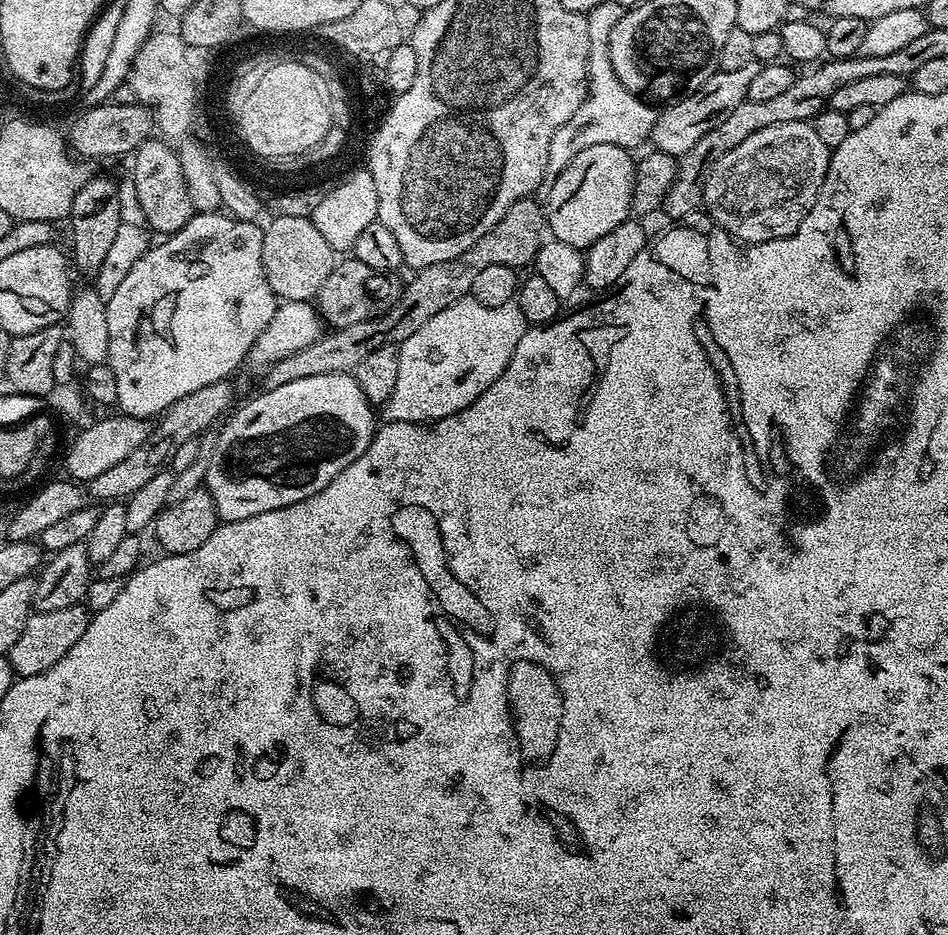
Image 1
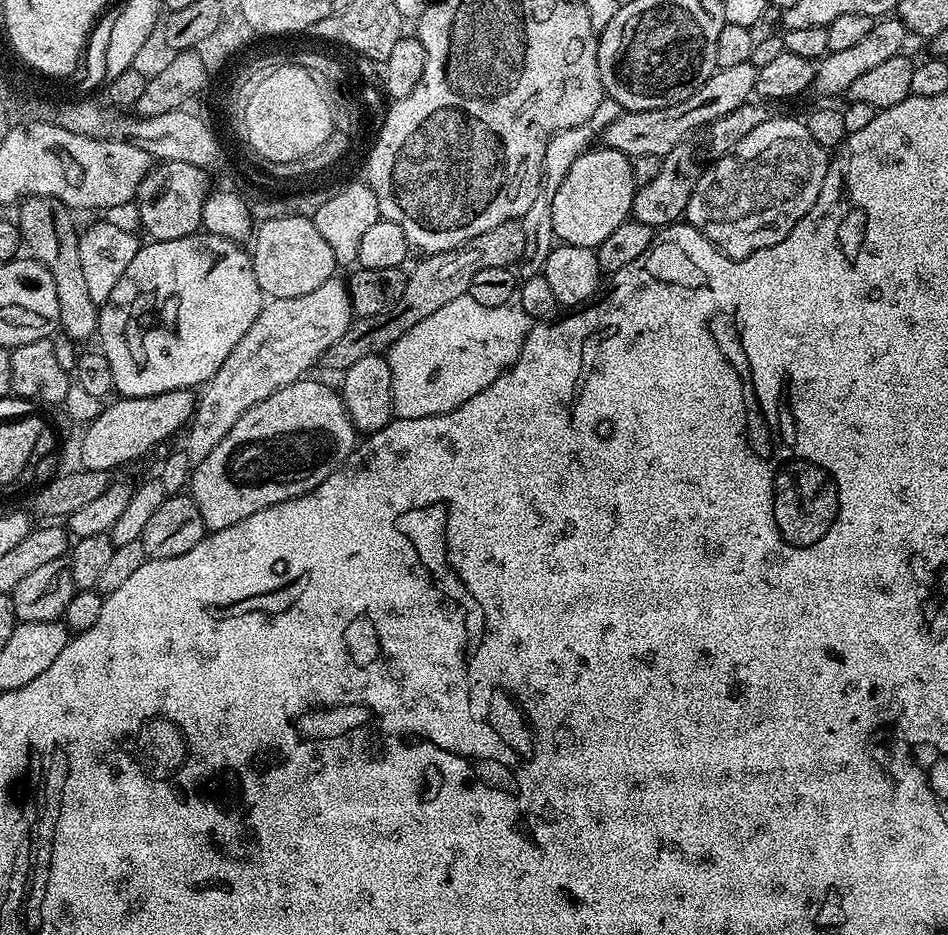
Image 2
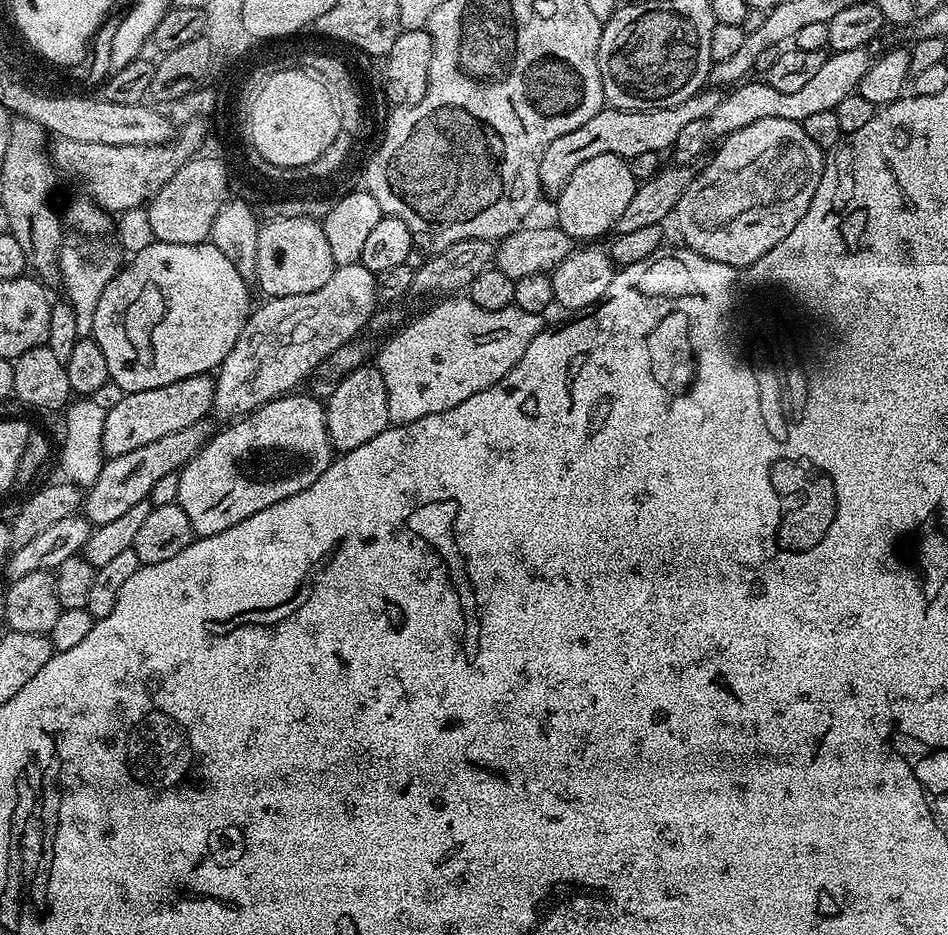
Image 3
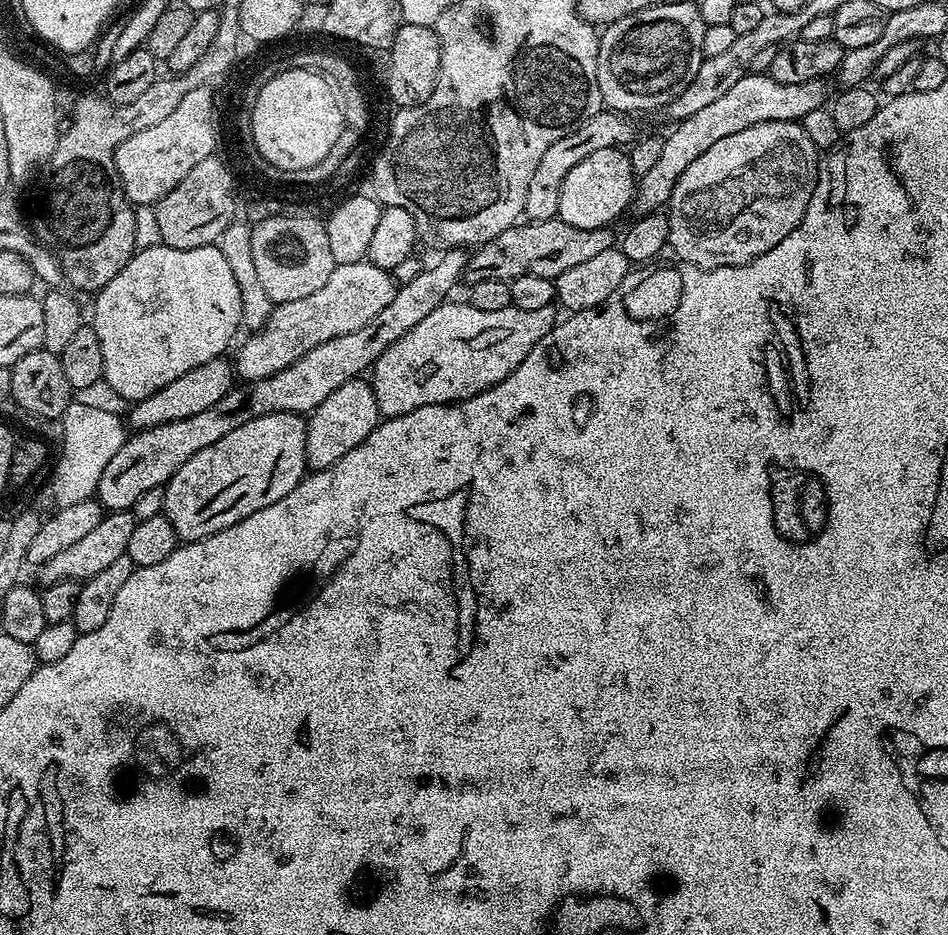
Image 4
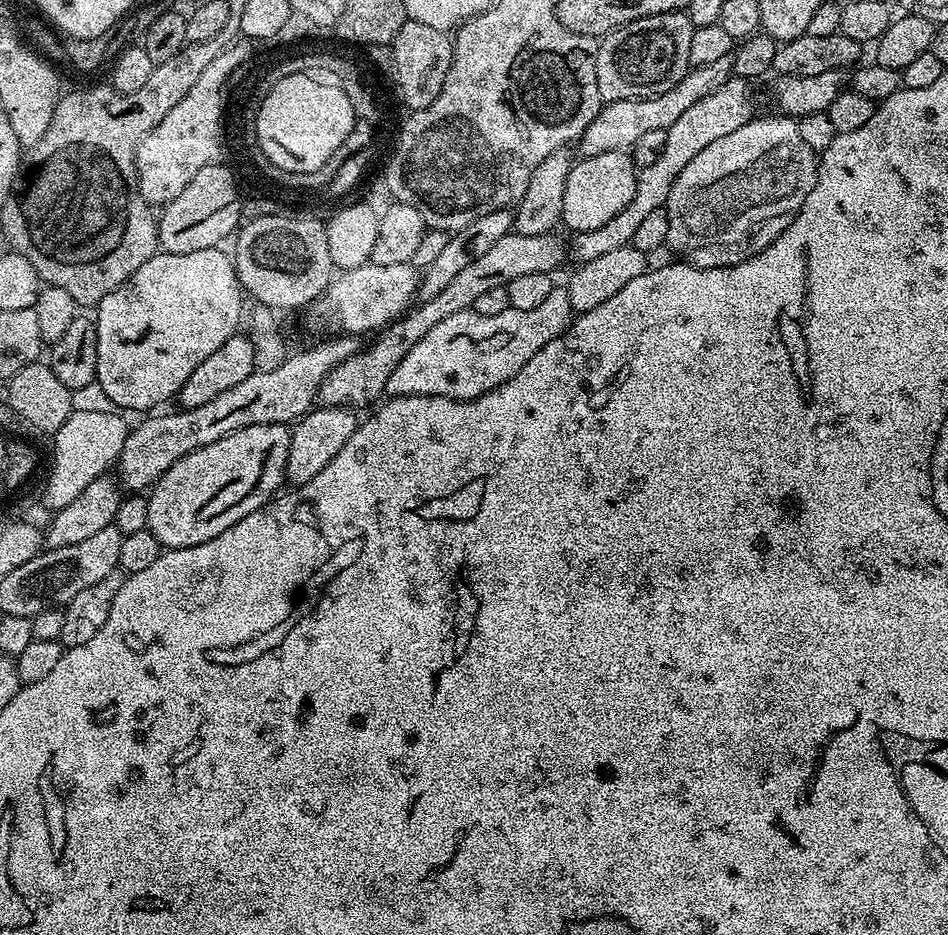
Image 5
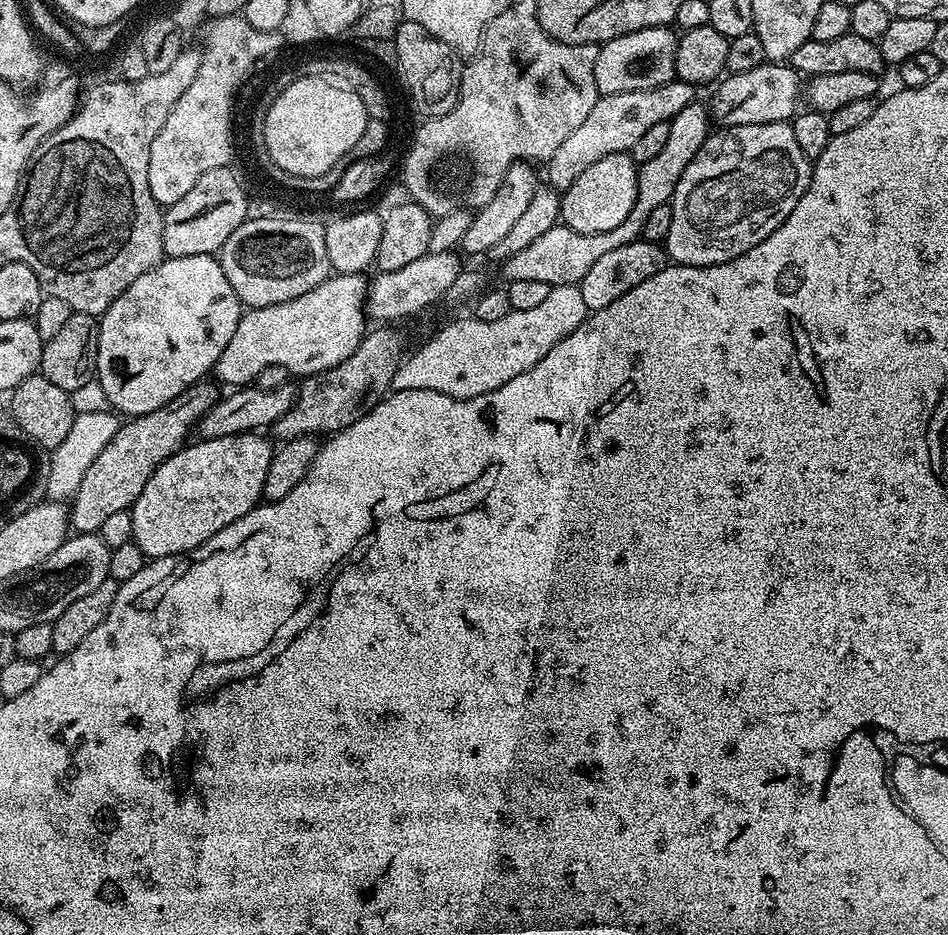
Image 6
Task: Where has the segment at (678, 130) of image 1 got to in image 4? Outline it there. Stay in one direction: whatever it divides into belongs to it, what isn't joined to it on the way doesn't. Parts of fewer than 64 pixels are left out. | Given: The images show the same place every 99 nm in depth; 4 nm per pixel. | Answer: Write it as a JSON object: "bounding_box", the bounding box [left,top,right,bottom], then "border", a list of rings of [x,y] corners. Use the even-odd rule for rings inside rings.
{"bounding_box":[524,110,638,221],"border":[[[602,110],[594,114],[594,118],[578,126],[578,130],[566,134],[566,138],[558,138],[554,146],[548,147],[530,178],[530,186],[526,190],[524,216],[529,221],[557,219],[560,215],[558,197],[562,195],[562,182],[566,182],[566,174],[570,174],[570,170],[574,170],[574,166],[578,166],[578,162],[582,162],[582,158],[587,158],[589,154],[607,148],[631,145],[637,139],[638,131],[636,132],[635,126],[628,120],[631,119],[623,112]]]}

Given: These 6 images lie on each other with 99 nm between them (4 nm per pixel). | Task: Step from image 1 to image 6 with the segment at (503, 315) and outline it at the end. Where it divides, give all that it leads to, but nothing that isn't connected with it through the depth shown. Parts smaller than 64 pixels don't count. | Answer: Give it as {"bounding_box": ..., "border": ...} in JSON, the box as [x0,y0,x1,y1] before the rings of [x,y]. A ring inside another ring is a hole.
{"bounding_box":[391,284,589,400],"border":[[[558,284],[539,306],[513,311],[506,314],[506,318],[498,318],[498,322],[482,322],[475,318],[452,320],[445,328],[438,329],[413,356],[411,353],[401,360],[391,391],[438,390],[438,394],[459,400],[490,394],[490,390],[506,386],[510,378],[526,374],[534,362],[542,362],[566,334],[578,330],[589,314],[582,290],[577,285]]]}

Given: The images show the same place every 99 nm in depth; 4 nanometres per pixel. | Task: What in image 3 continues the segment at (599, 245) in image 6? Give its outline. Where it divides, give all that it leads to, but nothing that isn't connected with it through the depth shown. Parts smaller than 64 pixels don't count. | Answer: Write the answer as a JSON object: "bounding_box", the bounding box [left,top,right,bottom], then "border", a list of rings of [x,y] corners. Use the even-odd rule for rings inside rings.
{"bounding_box":[674,48,874,156],"border":[[[859,48],[853,52],[832,52],[825,55],[822,70],[818,70],[818,74],[810,78],[810,82],[803,84],[802,90],[794,90],[794,94],[782,94],[782,90],[774,90],[774,86],[766,82],[736,84],[729,91],[732,93],[721,98],[718,106],[714,106],[714,110],[710,110],[706,118],[698,118],[698,122],[690,122],[690,126],[682,129],[682,134],[678,134],[676,139],[674,152],[680,156],[696,156],[703,148],[711,149],[729,132],[742,130],[742,126],[750,126],[750,122],[758,122],[762,118],[786,118],[803,122],[821,110],[835,112],[842,98],[853,95],[859,89],[862,74],[866,74],[874,59],[873,53],[870,53],[868,48]]]}

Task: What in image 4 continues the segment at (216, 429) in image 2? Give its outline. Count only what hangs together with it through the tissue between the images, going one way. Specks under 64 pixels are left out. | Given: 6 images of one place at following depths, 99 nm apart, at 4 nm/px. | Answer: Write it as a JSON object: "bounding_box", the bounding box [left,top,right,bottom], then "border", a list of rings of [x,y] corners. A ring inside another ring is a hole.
{"bounding_box":[234,259,397,382],"border":[[[367,259],[353,264],[337,264],[322,290],[314,290],[314,294],[307,298],[273,307],[270,318],[241,346],[234,359],[235,375],[241,381],[251,382],[286,370],[298,362],[302,354],[314,350],[314,346],[322,346],[322,342],[330,342],[330,338],[338,338],[338,334],[350,334],[378,318],[378,314],[390,306],[390,298],[394,298],[397,287],[389,269],[374,266]]]}

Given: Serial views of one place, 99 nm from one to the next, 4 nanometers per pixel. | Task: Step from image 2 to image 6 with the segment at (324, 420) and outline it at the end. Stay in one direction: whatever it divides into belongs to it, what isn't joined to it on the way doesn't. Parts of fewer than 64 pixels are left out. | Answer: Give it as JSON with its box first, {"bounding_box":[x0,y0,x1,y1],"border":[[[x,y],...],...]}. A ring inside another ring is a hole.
{"bounding_box":[132,432,274,560],"border":[[[239,432],[213,440],[200,438],[197,439],[197,444],[189,443],[163,460],[146,486],[142,486],[142,494],[138,494],[138,498],[132,503],[132,543],[144,551],[145,557],[154,560],[163,556],[180,556],[202,546],[202,542],[218,534],[222,526],[230,526],[230,522],[242,518],[242,514],[261,503],[266,470],[270,470],[274,451],[273,441],[267,436],[268,441],[264,436],[267,435],[260,432]]]}

